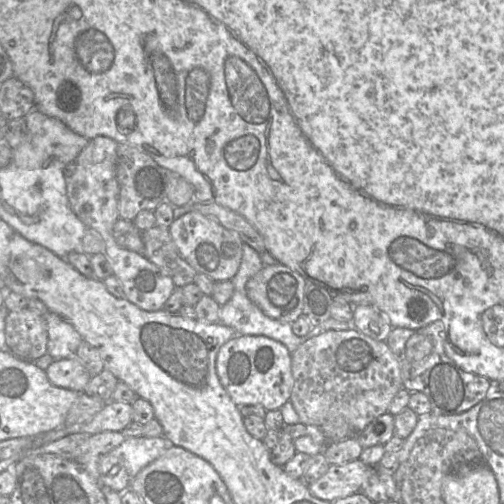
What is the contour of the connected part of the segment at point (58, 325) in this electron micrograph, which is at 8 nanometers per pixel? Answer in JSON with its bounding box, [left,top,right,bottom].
[45,310,83,360]

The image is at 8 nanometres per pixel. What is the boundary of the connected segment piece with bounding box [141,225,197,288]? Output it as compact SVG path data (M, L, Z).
M154 225L141 231L141 239L143 256L170 276L176 288L194 281L197 272L180 256L169 227Z

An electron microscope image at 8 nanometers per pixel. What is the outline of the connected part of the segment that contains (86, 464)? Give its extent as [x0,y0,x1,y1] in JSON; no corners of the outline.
[76,431,126,484]

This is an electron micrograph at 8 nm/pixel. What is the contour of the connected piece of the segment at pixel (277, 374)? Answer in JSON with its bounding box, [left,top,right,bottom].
[216,335,293,410]

